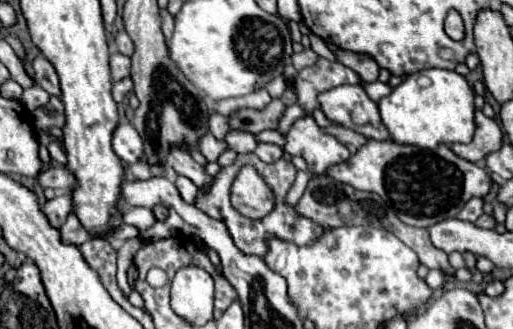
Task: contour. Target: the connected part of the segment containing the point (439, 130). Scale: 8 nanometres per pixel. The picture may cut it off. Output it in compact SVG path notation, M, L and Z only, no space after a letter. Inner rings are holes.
M432 68L432 70L410 74L400 86L392 90L390 96L378 102L378 108L380 108L384 126L388 128L394 142L398 144L414 144L418 148L434 150L440 144L470 142L476 128L474 90L468 84L468 80L454 70ZM422 74L432 80L432 84L426 88L418 84L418 78Z

